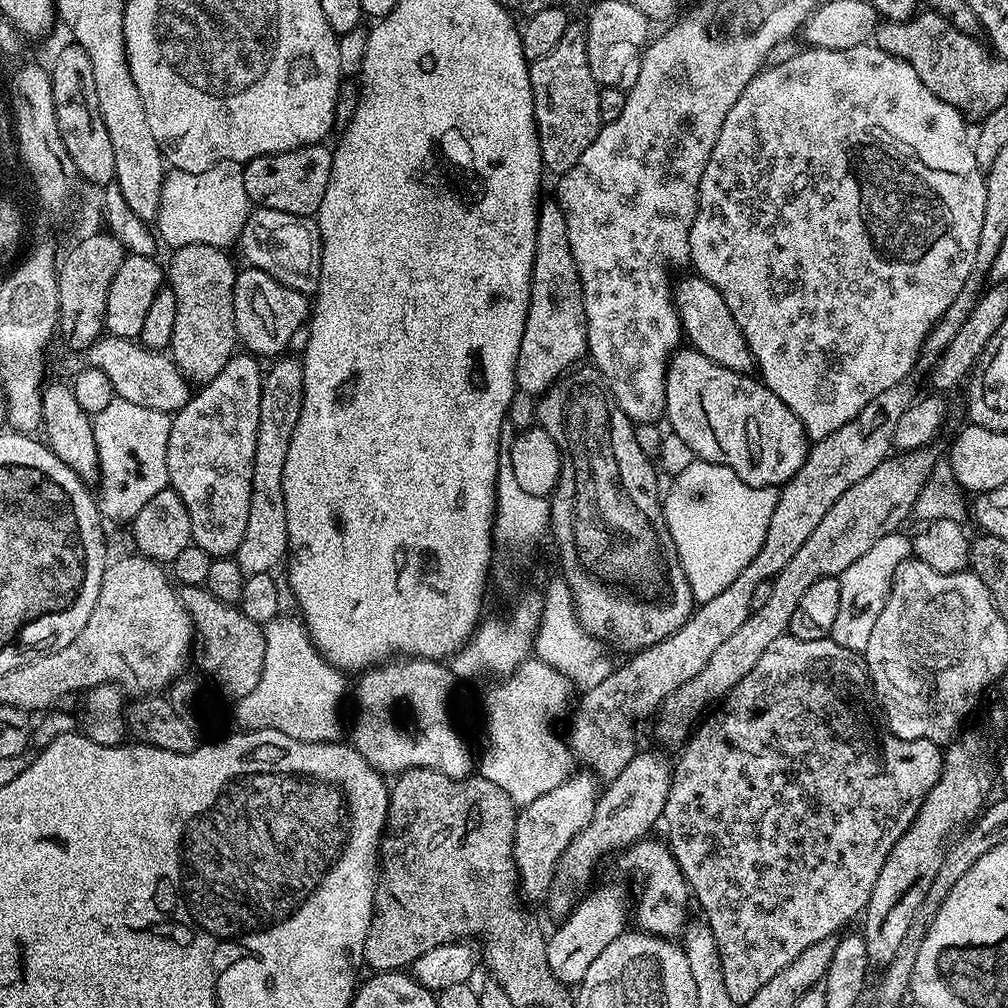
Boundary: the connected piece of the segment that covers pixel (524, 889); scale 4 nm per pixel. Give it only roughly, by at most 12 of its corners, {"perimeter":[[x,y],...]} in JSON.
{"perimeter":[[569,775],[517,811],[523,899],[543,901],[588,825],[597,777]]}

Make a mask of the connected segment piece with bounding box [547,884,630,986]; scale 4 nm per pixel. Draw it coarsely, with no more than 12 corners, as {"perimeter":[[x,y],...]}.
{"perimeter":[[604,884],[547,937],[550,970],[579,985],[626,931],[630,896]]}

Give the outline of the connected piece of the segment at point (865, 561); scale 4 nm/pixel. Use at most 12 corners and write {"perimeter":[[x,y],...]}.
{"perimeter":[[897,530],[840,577],[831,640],[863,653],[912,556]]}

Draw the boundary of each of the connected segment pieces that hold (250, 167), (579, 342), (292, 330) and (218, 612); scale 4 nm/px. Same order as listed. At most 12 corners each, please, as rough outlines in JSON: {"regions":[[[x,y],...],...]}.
{"regions":[[[308,144],[243,167],[255,207],[315,217],[332,148]],[[536,213],[517,389],[539,397],[588,351],[566,214]],[[251,266],[234,282],[236,339],[276,358],[305,327],[307,295]],[[203,586],[178,595],[199,671],[231,698],[250,694],[263,627]]]}

